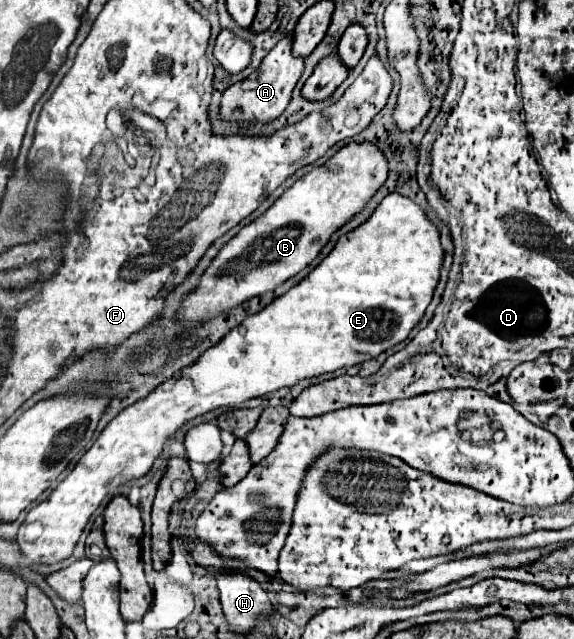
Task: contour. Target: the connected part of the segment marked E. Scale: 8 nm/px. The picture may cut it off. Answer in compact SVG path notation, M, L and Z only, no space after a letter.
M400 193L386 195L378 209L372 213L372 217L358 229L340 237L330 255L296 287L274 299L260 313L250 315L242 325L232 329L216 347L208 349L198 359L198 363L184 367L172 379L158 385L148 397L118 413L106 425L94 445L80 457L68 477L44 501L36 503L28 511L26 521L22 523L16 537L20 553L28 559L30 565L52 565L68 559L74 553L74 547L86 523L106 497L108 489L118 483L130 483L132 479L146 475L156 457L160 455L162 445L186 421L222 405L236 407L248 399L262 397L282 387L292 387L302 379L364 363L378 357L382 351L406 341L410 331L424 317L426 307L434 297L442 261L444 247L440 243L440 231L426 217L422 207Z

